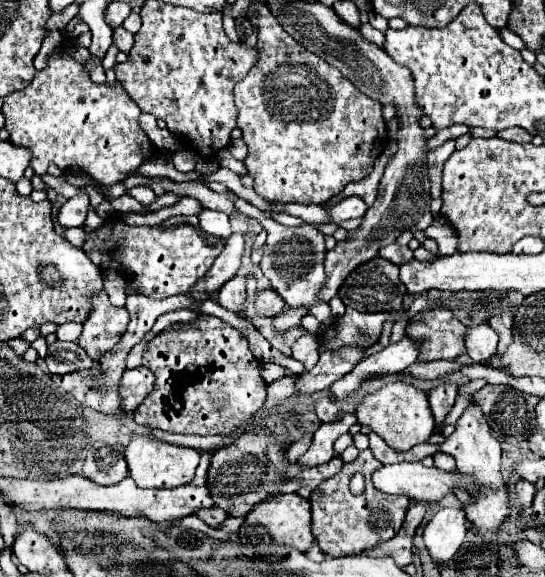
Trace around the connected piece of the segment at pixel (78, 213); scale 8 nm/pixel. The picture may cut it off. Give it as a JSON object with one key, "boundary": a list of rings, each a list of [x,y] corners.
{"boundary":[[[82,186],[80,194],[70,198],[70,200],[66,200],[66,204],[60,208],[58,220],[60,220],[62,226],[72,228],[72,226],[82,226],[84,224],[86,212],[88,212],[88,206],[90,206],[88,204],[90,198],[88,198],[88,190],[86,188],[87,186]]]}

